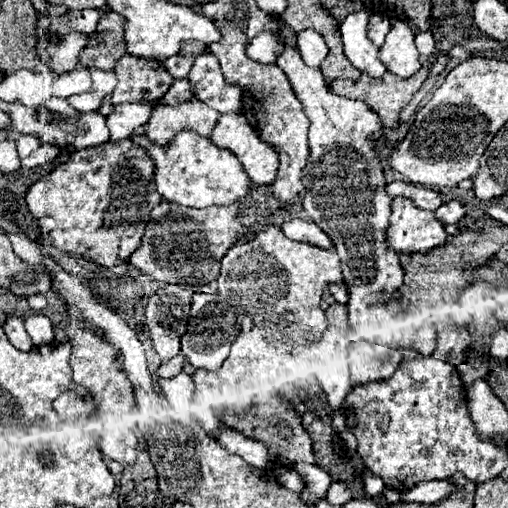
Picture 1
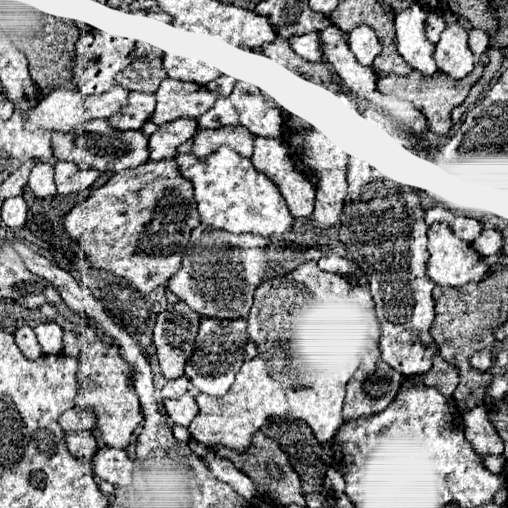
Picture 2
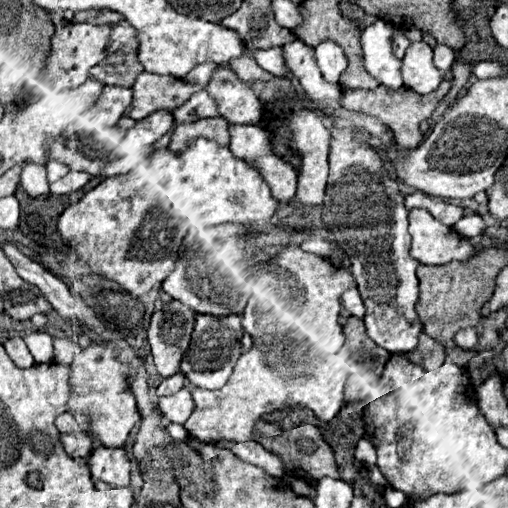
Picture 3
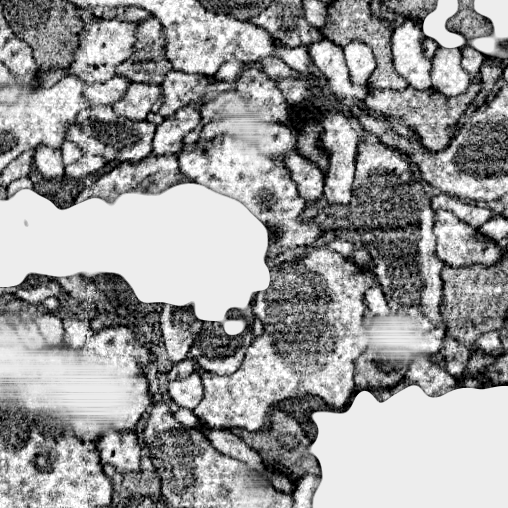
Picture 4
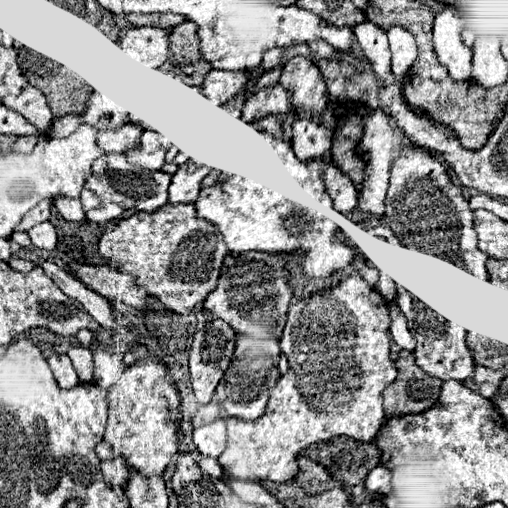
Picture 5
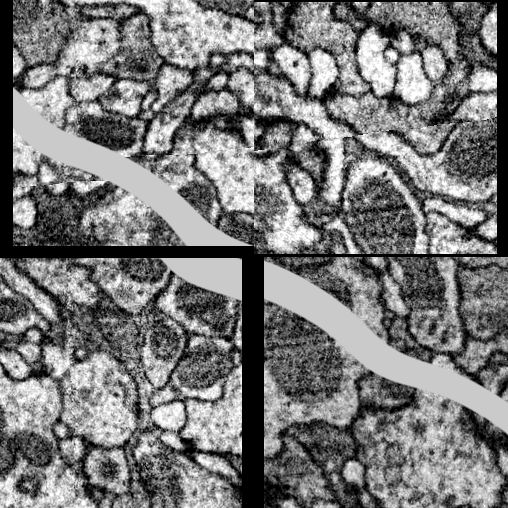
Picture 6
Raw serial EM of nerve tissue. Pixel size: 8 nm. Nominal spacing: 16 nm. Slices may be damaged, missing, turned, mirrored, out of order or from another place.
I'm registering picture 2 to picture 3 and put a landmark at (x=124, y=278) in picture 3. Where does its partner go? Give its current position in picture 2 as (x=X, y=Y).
(x=132, y=274)

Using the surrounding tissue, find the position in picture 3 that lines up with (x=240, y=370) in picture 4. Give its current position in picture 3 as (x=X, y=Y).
(x=229, y=384)

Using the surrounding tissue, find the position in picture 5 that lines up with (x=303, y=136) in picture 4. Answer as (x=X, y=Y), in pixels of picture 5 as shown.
(x=339, y=140)

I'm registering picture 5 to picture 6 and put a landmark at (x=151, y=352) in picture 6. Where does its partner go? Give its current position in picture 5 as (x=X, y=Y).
(x=200, y=358)

